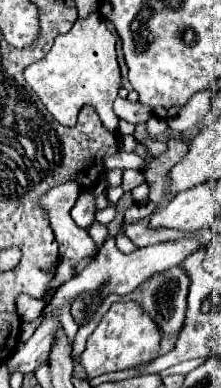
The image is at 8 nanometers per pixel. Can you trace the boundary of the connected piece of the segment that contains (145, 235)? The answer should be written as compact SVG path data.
M147 218L137 224L125 224L123 232L137 244L137 246L153 246L157 242L173 242L185 236L181 230L151 230L147 226Z

